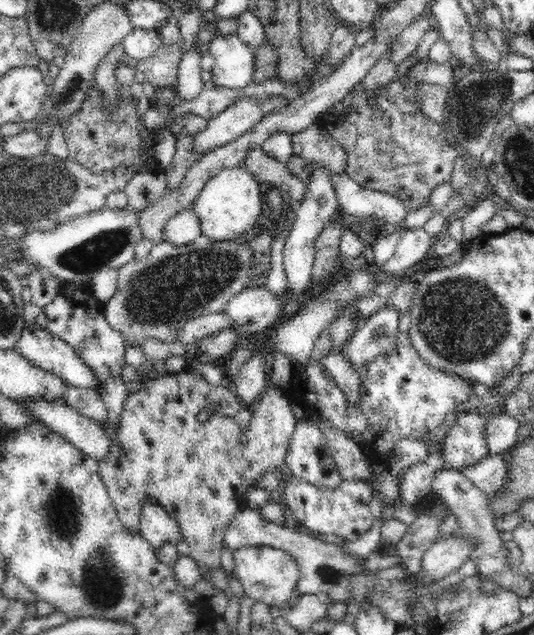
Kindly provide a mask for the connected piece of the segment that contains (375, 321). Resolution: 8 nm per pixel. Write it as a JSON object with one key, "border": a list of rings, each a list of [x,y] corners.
{"border":[[[387,304],[366,318],[360,330],[353,332],[345,344],[344,357],[356,371],[397,347],[400,318],[398,309]]]}

